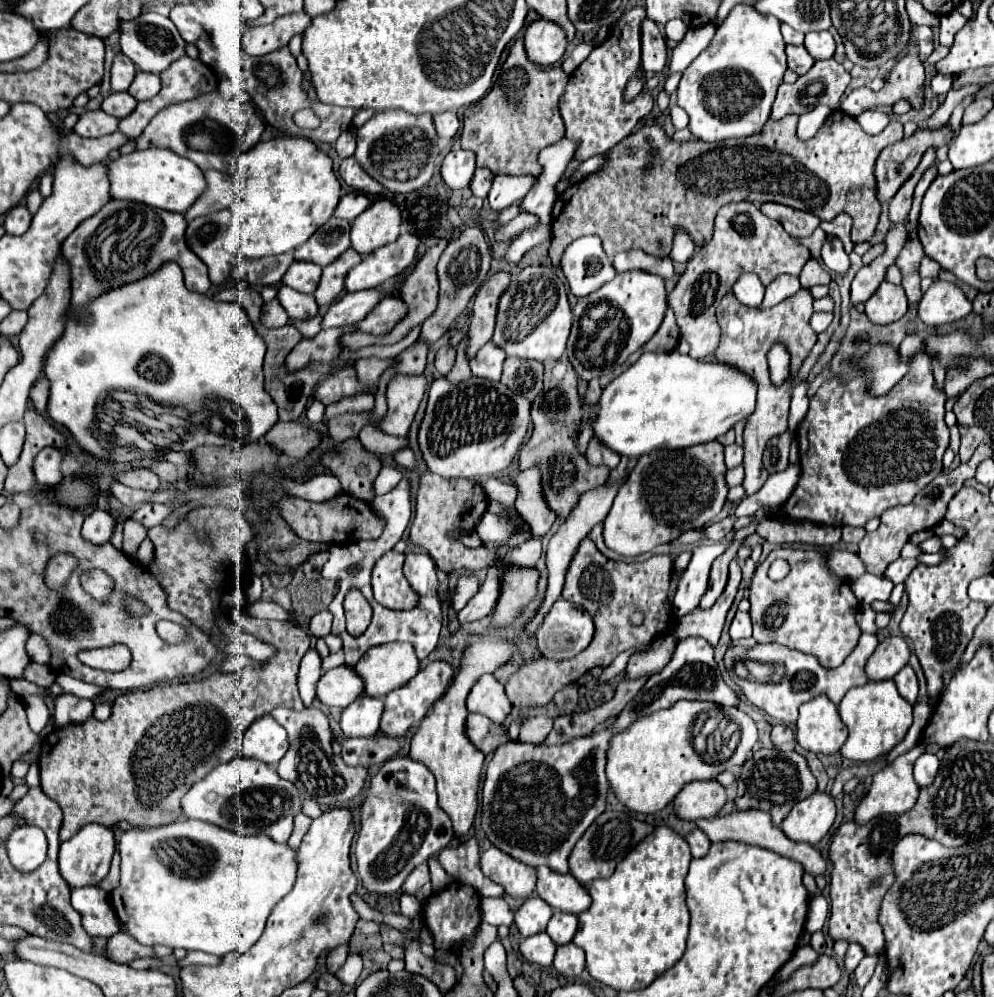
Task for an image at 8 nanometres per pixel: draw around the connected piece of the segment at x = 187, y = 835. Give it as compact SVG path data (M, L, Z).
M179 820L179 822L167 824L167 826L159 826L159 828L131 828L131 830L125 830L119 838L119 854L121 854L121 880L119 880L119 886L111 892L111 904L113 904L113 908L115 908L115 912L121 920L123 930L127 934L131 934L137 942L145 944L145 946L165 944L169 948L203 950L203 952L209 952L209 954L217 954L219 958L223 958L227 952L247 952L259 940L271 910L293 888L295 878L297 878L297 850L289 848L287 842L283 842L283 844L275 842L265 834L239 836L231 830L223 830L219 826L205 824L201 820Z

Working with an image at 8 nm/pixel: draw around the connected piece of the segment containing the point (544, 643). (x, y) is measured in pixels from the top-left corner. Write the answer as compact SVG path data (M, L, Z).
M559 598L551 606L549 614L545 616L545 620L537 632L537 644L539 644L541 654L545 654L547 658L565 660L565 658L573 658L575 654L585 650L589 646L589 642L593 640L593 632L595 632L595 624L593 624L591 616L585 610L575 608L569 600Z

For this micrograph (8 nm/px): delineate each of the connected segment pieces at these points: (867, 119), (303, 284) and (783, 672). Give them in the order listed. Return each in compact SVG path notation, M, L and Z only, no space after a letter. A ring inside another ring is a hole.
M865 110L859 116L855 116L855 120L859 122L859 126L867 132L867 134L879 134L883 132L883 128L889 124L891 114L883 114L879 110Z
M293 262L287 270L287 274L283 276L283 282L299 292L315 292L317 284L319 284L319 276L321 276L321 268L315 264L307 264L307 262Z
M861 634L859 636L859 642L855 644L855 648L849 652L849 656L845 658L845 662L837 668L823 668L819 664L819 660L811 654L805 654L805 652L795 652L791 648L783 648L781 644L757 644L753 648L745 648L745 646L731 646L727 648L725 652L725 666L727 666L727 672L729 676L735 680L735 684L741 688L741 692L747 696L747 700L751 704L755 704L757 708L761 708L763 712L767 712L769 716L777 718L779 722L783 724L789 724L793 726L797 722L797 710L801 704L825 694L829 696L829 700L833 704L839 704L843 694L849 690L849 688L855 688L855 686L863 686L865 682L869 682L867 674L865 674L865 662L867 658L873 654L873 650L877 648L877 636L871 636L871 634ZM743 660L753 660L753 662L763 662L763 664L773 664L775 666L775 674L773 674L773 680L775 682L767 682L767 684L759 684L759 682L747 682L743 678L739 678L735 674L735 662L743 662Z

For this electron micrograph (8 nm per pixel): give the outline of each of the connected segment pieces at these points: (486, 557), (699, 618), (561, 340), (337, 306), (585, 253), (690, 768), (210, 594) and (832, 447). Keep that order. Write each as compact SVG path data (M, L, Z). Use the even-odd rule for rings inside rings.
M421 472L415 518L409 528L409 544L427 550L433 556L437 568L445 574L449 574L449 570L481 570L481 568L495 566L503 562L503 558L499 558L497 554L499 548L487 548L487 546L469 548L451 536L453 530L469 532L471 528L475 528L483 512L487 512L487 496L481 482L443 480L431 472Z
M737 562L729 564L729 580L727 580L727 588L723 590L723 596L719 596L717 604L713 604L707 610L697 608L695 612L689 612L687 616L679 618L677 626L673 628L673 636L675 638L687 638L687 636L703 636L707 642L711 642L713 646L717 646L717 640L721 636L723 630L723 622L727 616L727 610L733 604L733 598L737 594L741 582L741 568L737 566Z
M567 296L559 300L559 308L547 316L547 320L539 320L535 324L535 332L527 336L527 340L519 340L519 344L499 344L507 352L507 356L529 358L529 360L559 360L565 352L569 330L571 330L571 308Z
M361 290L353 294L345 294L341 300L331 304L323 314L321 328L339 328L343 324L351 326L367 316L367 312L379 302L377 290Z
M583 236L573 240L563 254L561 270L577 298L599 290L601 284L609 282L617 274L597 236Z
M679 700L673 708L659 710L651 716L643 716L643 720L631 724L631 728L615 734L609 740L605 774L611 784L611 792L623 806L641 814L655 814L663 810L669 802L673 802L677 792L687 782L713 779L724 771L723 763L703 762L691 744L693 720L699 712L708 712L711 708L717 708L717 704L709 700ZM645 762L651 762L653 766L647 770Z
M205 506L201 508L201 526L177 526L173 530L167 530L163 526L155 526L149 530L149 538L155 546L155 578L159 580L159 584L165 588L167 596L169 596L169 606L177 612L181 612L183 616L187 616L189 620L193 620L197 626L201 626L203 630L207 630L209 634L217 634L219 628L215 624L215 618L219 614L227 614L227 610L245 610L247 602L241 586L239 586L239 576L241 576L241 566L243 566L243 546L251 540L253 530L251 524L243 518L241 512L231 510L231 508L223 508L223 506ZM203 534L211 534L207 538L211 540L203 540Z
M911 332L909 336L905 336L905 340L899 346L899 358L907 360L907 364L911 364L907 378L903 378L895 388L891 388L891 392L887 392L887 396L867 396L867 384L863 384L863 376L849 376L847 382L843 382L839 376L833 376L829 380L825 380L825 384L821 384L821 388L817 390L817 394L809 400L809 412L803 418L803 422L799 424L799 428L795 430L795 440L799 444L799 462L801 462L801 478L797 488L793 490L793 494L787 498L787 502L771 516L773 520L791 520L791 522L811 522L811 524L825 524L825 526L863 526L867 520L881 516L885 510L899 506L899 504L909 504L941 470L943 470L943 454L949 446L949 428L943 420L945 414L945 392L941 388L937 388L933 372L931 372L931 358L927 356L927 352L923 352L923 340Z

